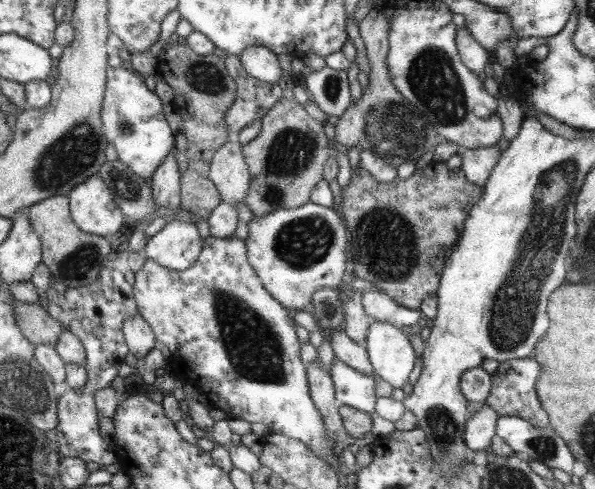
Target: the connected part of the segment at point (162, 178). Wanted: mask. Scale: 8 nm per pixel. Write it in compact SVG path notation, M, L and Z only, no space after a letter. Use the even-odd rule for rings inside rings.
M172 149L172 155L168 155L166 161L156 169L155 175L150 179L156 207L176 208L181 205L180 190L182 190L182 183L176 151L177 149Z

